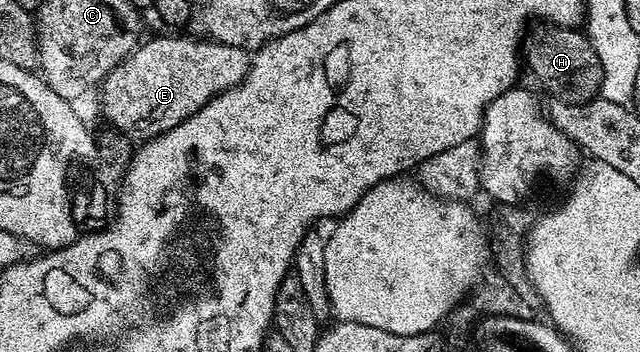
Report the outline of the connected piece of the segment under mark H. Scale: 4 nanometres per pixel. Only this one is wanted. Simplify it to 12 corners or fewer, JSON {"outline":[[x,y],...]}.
{"outline":[[541,23],[523,61],[558,101],[600,94],[603,67],[580,28]]}

